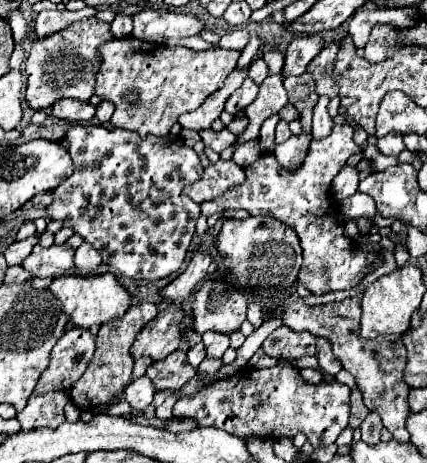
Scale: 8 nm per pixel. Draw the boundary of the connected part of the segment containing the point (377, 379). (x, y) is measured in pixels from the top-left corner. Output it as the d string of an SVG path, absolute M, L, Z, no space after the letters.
M360 296L322 306L306 306L302 300L298 300L290 302L280 316L284 318L284 324L296 332L308 330L314 336L328 338L332 342L334 356L356 378L356 384L364 394L364 404L368 406L368 410L376 412L382 418L384 428L394 436L396 442L410 442L410 434L406 430L406 418L410 414L408 410L410 388L404 382L406 350L402 336L392 334L374 340L360 338Z

